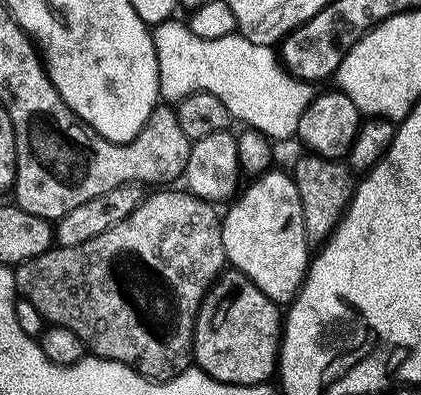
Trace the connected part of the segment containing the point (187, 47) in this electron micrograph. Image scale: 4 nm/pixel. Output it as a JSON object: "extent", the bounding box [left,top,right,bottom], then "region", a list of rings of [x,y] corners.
{"extent":[154,20,314,142],"region":[[[167,20],[154,32],[160,95],[165,101],[179,102],[191,93],[210,93],[225,103],[233,121],[241,120],[245,129],[261,132],[274,142],[293,139],[299,133],[300,119],[312,105],[314,91],[299,80],[299,75],[291,76],[280,65],[275,47],[255,44],[239,34],[205,40],[198,38],[187,23],[178,21]]]}

